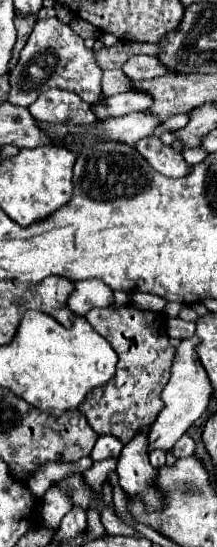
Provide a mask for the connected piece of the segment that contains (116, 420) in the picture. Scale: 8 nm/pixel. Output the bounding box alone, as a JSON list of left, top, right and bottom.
[82,305,176,443]

